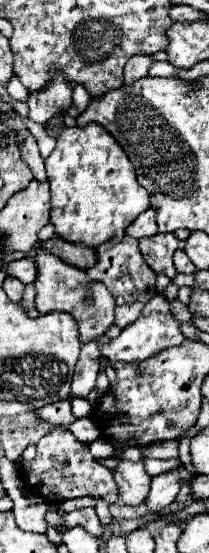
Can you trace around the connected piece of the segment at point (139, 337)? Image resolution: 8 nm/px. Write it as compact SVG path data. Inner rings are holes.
M155 295L141 311L139 319L125 327L121 331L121 335L117 339L113 339L109 345L101 345L101 353L103 357L107 357L109 361L143 361L143 359L149 359L151 355L167 349L167 347L173 347L173 345L181 345L185 341L183 333L179 331L179 321L171 315L169 311L169 303L163 295Z

